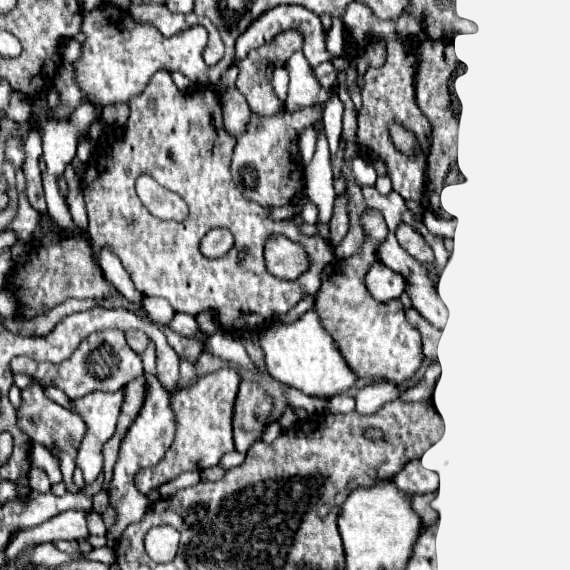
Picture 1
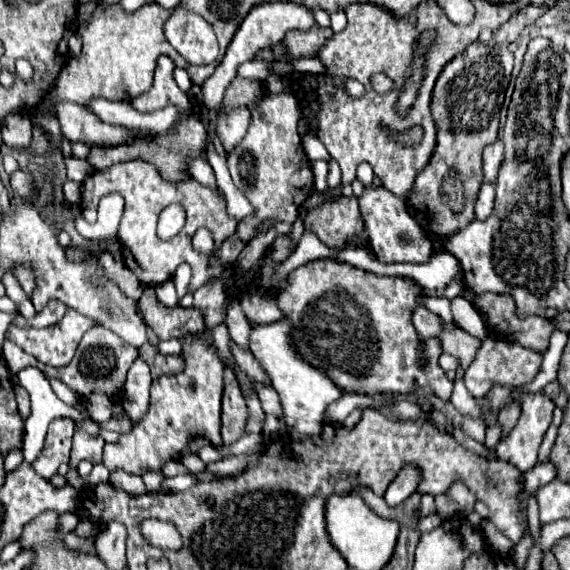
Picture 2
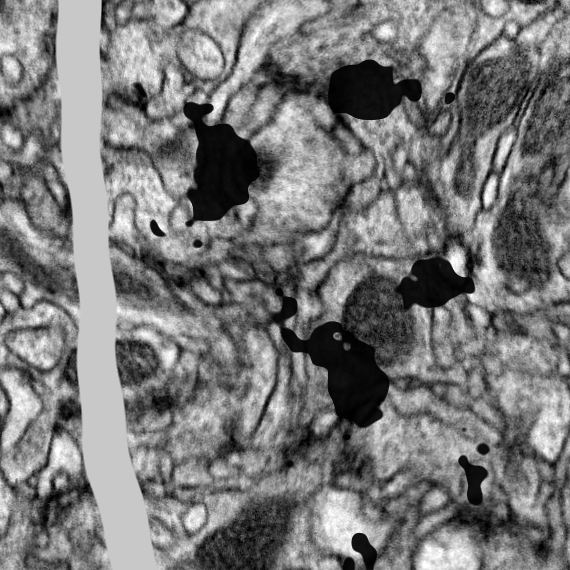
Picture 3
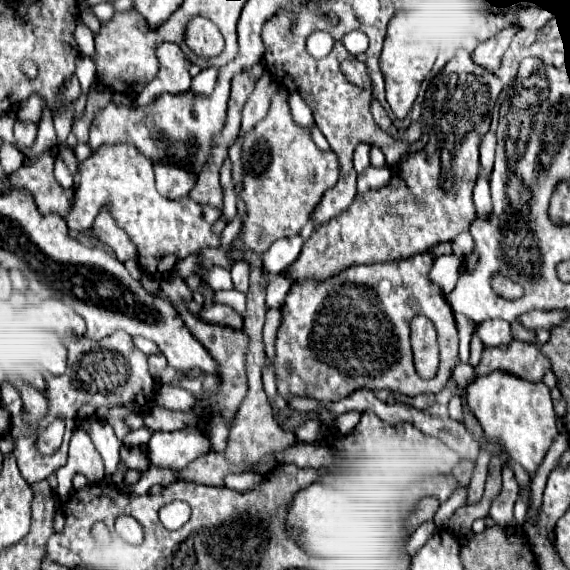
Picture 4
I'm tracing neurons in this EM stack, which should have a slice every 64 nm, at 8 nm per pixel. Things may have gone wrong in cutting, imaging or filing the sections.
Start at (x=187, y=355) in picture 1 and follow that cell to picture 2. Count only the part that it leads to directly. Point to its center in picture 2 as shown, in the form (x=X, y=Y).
(x=168, y=323)

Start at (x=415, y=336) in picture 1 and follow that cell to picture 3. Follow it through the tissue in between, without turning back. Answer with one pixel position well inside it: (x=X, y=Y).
(x=379, y=314)

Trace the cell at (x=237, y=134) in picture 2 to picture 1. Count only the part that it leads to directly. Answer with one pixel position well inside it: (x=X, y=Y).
(x=237, y=114)

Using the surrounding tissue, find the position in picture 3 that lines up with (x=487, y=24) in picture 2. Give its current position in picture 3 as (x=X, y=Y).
(x=516, y=18)

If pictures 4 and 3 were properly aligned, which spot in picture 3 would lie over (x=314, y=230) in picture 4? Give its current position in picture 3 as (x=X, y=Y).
(x=342, y=225)

